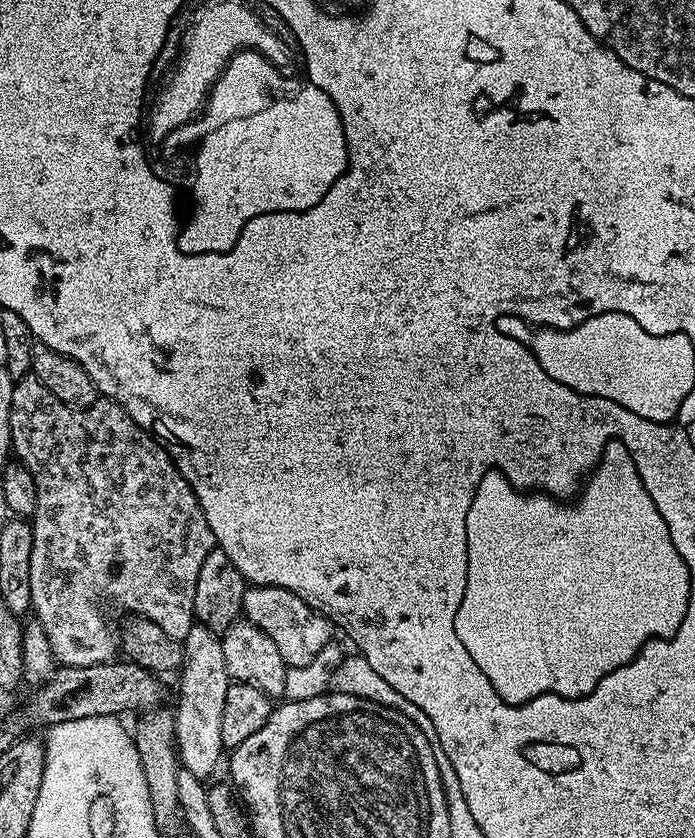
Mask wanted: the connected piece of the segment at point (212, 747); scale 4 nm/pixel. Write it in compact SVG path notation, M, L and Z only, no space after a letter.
M193 623L190 634L182 641L184 667L178 673L180 697L174 703L176 714L176 751L179 763L201 781L220 764L220 755L226 752L222 742L222 710L226 706L229 686L226 654L222 654L222 639L205 624Z

